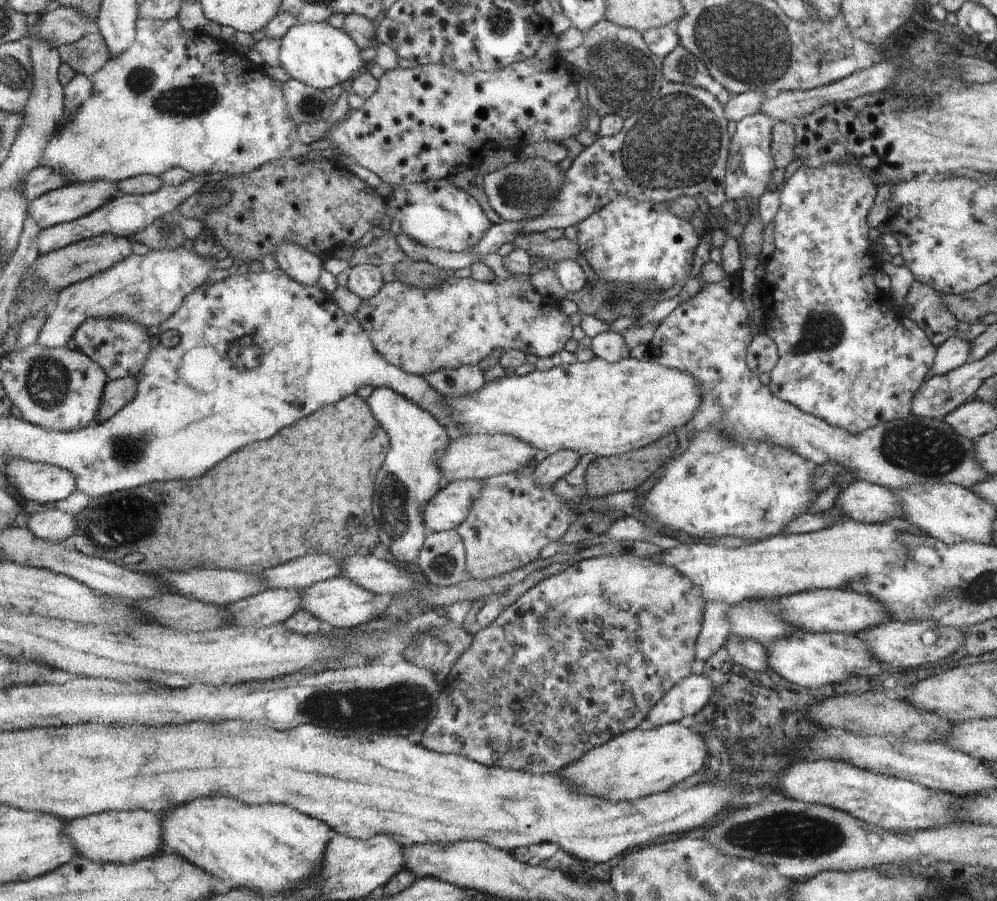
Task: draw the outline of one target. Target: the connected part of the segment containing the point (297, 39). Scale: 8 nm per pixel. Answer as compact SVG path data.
M324 21L298 22L290 27L281 38L279 59L292 79L321 91L330 90L332 86L352 78L364 66L358 45L350 35L344 29L337 29Z

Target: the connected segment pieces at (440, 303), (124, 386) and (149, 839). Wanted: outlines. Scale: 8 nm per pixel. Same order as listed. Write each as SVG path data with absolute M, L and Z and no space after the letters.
M452 276L433 289L419 289L394 281L384 283L382 288L369 299L361 299L360 308L353 314L369 333L374 348L390 364L401 368L404 372L426 376L434 371L457 369L462 365L478 365L486 356L500 350L520 350L524 354L548 357L556 355L565 348L572 336L570 318L564 314L554 298L540 295L530 280L516 277L495 277L491 281L477 281Z
M139 377L111 380L105 392L105 402L101 410L100 422L112 419L125 406L137 399Z
M138 809L137 811L110 811L82 817L66 823L66 834L72 837L80 854L104 864L129 865L148 858L162 850L165 844L164 818L161 813Z

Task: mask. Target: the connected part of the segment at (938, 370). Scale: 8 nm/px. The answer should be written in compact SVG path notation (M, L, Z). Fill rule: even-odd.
M950 337L945 340L937 352L937 360L934 363L932 376L945 375L968 361L971 353L971 343L960 337Z

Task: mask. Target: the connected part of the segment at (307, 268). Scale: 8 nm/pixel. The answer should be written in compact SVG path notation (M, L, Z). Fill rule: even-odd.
M280 243L273 256L286 276L303 285L316 285L324 267L320 257L294 243Z

